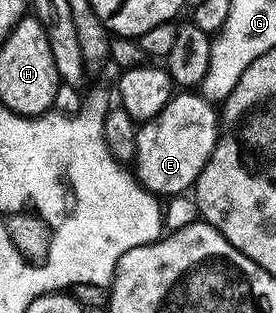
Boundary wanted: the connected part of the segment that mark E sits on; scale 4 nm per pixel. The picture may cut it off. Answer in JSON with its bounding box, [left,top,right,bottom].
[133,91,219,199]

